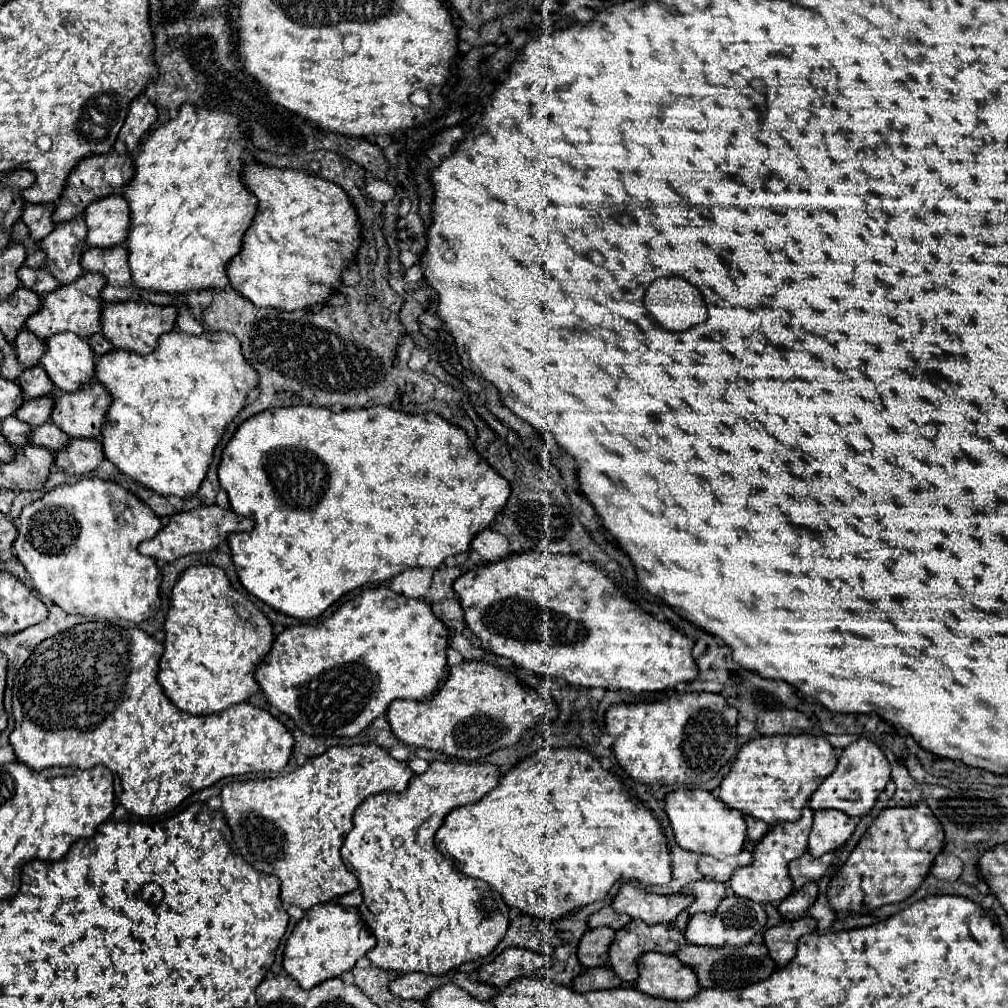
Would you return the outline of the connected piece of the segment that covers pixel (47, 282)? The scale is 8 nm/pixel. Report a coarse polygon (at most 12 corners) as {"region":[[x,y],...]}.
{"region":[[18,269],[24,287],[38,295],[54,291],[60,283],[48,269]]}

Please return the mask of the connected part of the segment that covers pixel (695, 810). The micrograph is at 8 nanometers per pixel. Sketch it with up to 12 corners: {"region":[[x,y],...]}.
{"region":[[678,789],[664,811],[676,843],[738,855],[746,821],[710,791]]}

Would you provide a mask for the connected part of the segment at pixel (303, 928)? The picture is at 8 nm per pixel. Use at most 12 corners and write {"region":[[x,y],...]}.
{"region":[[310,907],[282,967],[302,989],[350,971],[374,945],[354,907]]}

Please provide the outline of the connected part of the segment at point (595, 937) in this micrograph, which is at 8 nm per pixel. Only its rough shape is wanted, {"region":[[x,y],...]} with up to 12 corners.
{"region":[[588,929],[578,945],[586,969],[608,963],[614,929]]}

